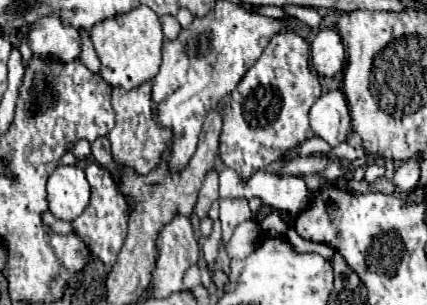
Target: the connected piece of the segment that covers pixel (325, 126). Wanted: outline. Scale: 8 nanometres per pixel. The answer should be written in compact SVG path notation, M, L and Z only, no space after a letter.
M328 90L316 100L310 110L310 124L316 136L326 140L330 146L338 146L346 140L352 124L342 90Z

